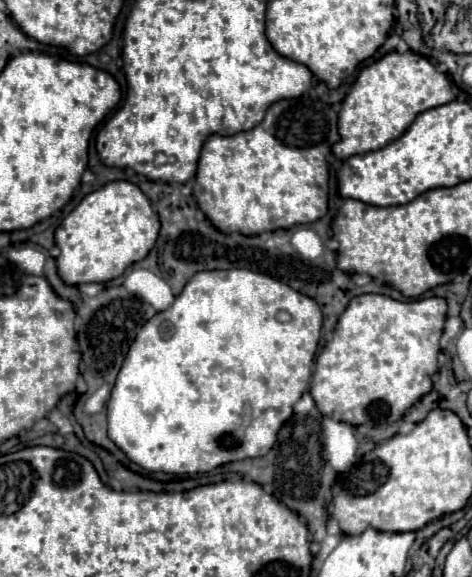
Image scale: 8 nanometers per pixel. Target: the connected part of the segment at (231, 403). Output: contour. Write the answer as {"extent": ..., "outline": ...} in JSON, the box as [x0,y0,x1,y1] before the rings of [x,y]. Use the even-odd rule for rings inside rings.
{"extent":[108,268,322,474],"outline":[[[232,268],[232,270],[214,270],[214,272],[198,272],[194,274],[184,290],[176,296],[174,304],[158,312],[144,328],[140,330],[140,336],[136,336],[132,348],[128,350],[128,356],[124,358],[124,364],[118,372],[112,396],[108,400],[108,436],[110,440],[138,466],[150,472],[166,472],[166,474],[198,474],[198,472],[210,472],[222,464],[244,460],[244,458],[256,458],[268,454],[268,450],[274,446],[278,430],[282,424],[292,416],[294,404],[304,394],[310,376],[312,376],[312,364],[314,354],[318,348],[322,330],[322,310],[316,304],[316,300],[292,290],[288,284],[282,284],[270,276],[252,272],[248,268]],[[244,406],[250,406],[250,416],[246,416]]]}

